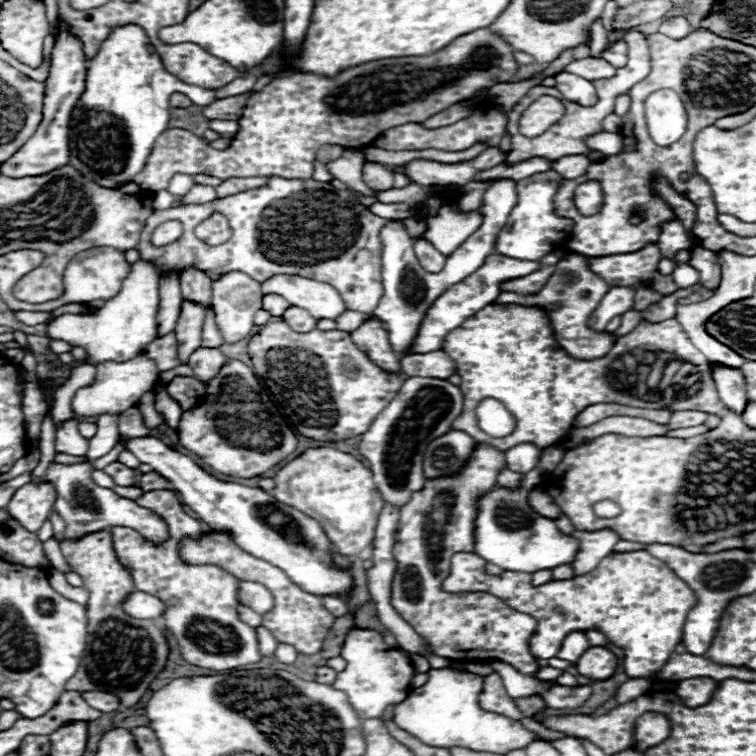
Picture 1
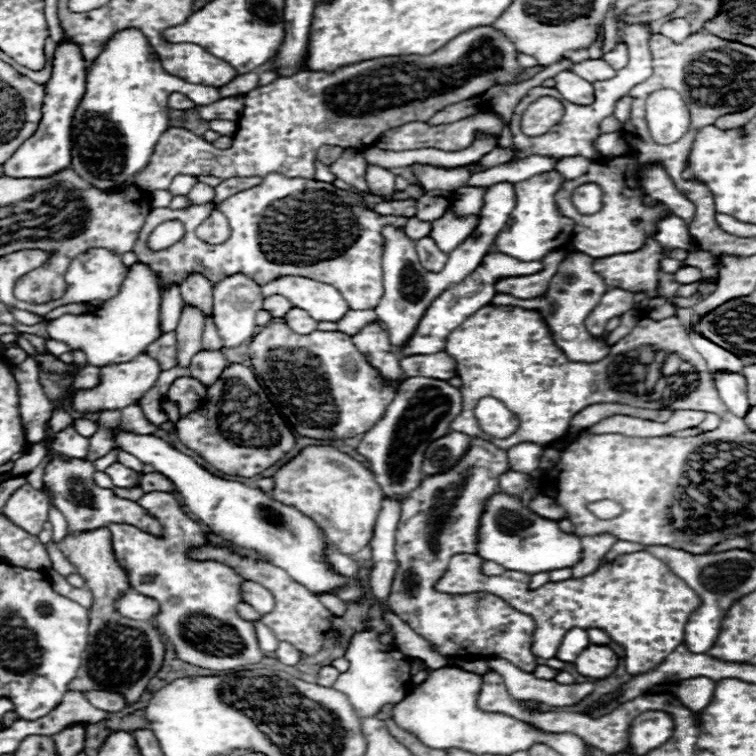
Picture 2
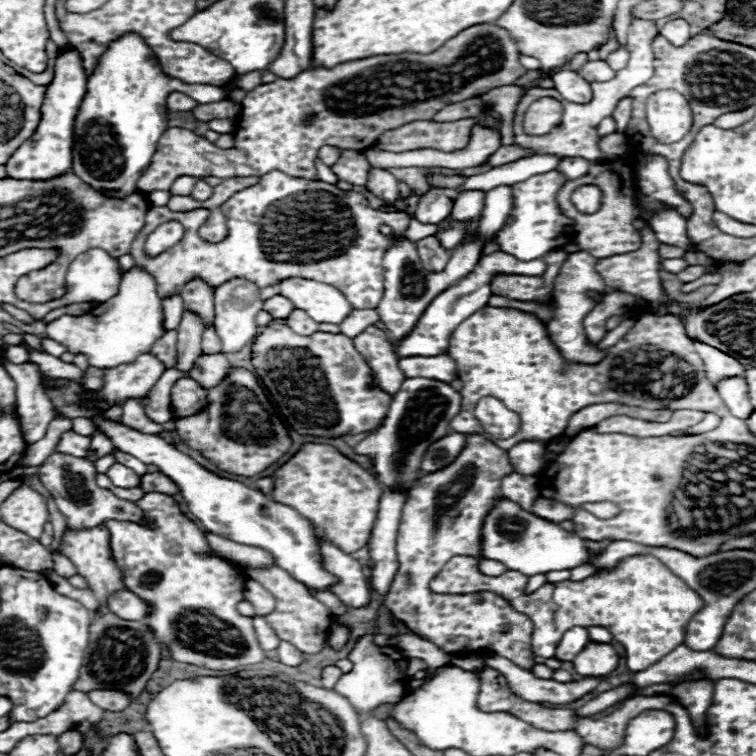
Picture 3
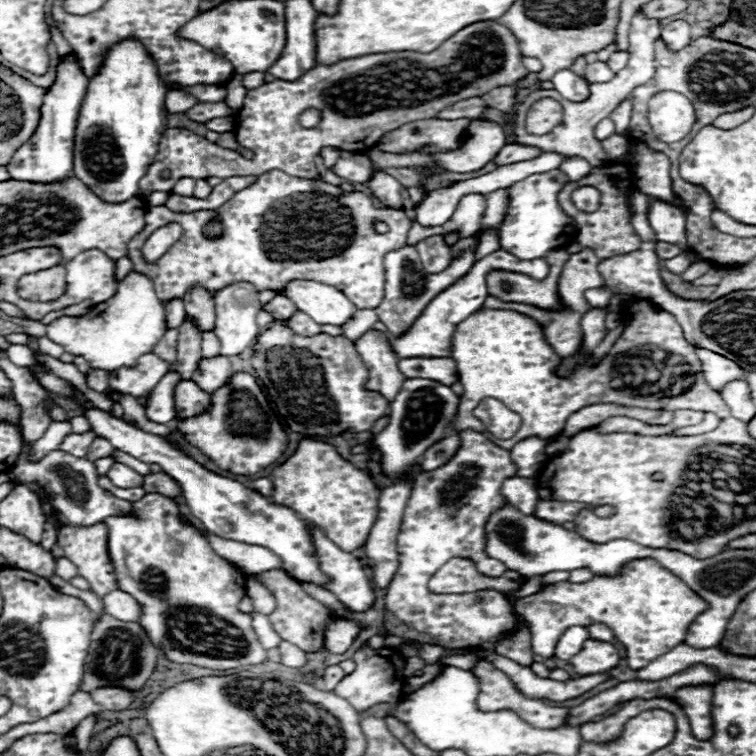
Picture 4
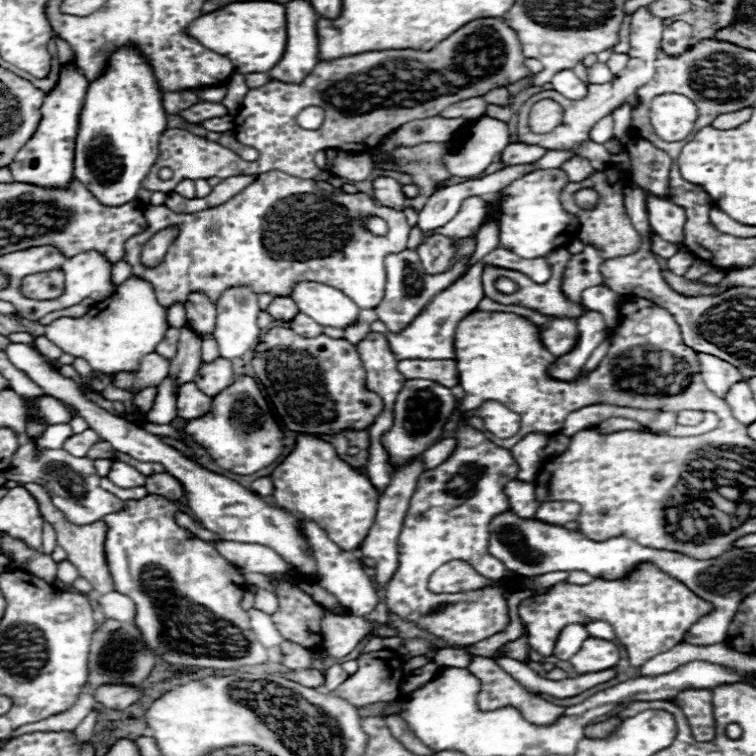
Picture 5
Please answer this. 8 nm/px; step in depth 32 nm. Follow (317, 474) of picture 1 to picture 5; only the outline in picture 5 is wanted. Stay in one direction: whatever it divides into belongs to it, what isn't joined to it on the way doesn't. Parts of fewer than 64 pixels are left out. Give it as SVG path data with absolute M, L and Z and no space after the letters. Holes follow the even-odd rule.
M298 434L294 450L276 466L270 478L274 482L274 502L300 518L320 524L320 528L328 532L328 538L342 550L356 550L374 524L378 506L376 488L368 476L340 460L334 446L322 438Z

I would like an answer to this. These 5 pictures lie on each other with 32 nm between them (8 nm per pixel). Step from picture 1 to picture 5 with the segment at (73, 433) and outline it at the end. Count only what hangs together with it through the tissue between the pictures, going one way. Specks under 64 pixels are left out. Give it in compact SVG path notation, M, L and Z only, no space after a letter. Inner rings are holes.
M90 428L74 434L72 438L68 438L68 442L64 444L64 450L70 452L72 456L86 456L86 452L100 440L100 436L96 436L96 432L92 432Z

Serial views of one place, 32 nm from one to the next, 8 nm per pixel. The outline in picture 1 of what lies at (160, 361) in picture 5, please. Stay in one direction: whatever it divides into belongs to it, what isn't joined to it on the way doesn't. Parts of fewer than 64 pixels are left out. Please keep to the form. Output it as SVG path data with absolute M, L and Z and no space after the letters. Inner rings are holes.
M144 354L124 364L98 364L96 368L98 368L96 382L92 386L76 390L76 396L72 400L72 410L80 416L100 416L106 412L114 414L114 412L122 412L134 406L142 398L142 394L148 392L156 384L158 374L160 374L156 362Z

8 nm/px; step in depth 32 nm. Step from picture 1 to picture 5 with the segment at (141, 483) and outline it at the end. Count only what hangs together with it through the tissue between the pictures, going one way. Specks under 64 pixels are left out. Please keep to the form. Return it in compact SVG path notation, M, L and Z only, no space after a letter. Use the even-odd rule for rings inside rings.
M168 472L148 476L148 484L144 484L144 486L148 486L150 494L158 494L158 496L162 496L166 500L172 500L172 502L176 502L176 500L180 500L184 496L184 488Z

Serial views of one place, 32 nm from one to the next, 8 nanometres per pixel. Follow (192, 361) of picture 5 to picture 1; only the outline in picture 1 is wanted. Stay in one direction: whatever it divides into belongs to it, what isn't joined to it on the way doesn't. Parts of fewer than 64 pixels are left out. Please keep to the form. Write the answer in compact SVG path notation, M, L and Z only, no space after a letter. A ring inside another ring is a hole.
M182 302L182 312L176 324L176 338L178 338L178 358L182 364L188 364L190 354L200 348L200 336L202 336L202 324L204 324L204 310L198 304Z

